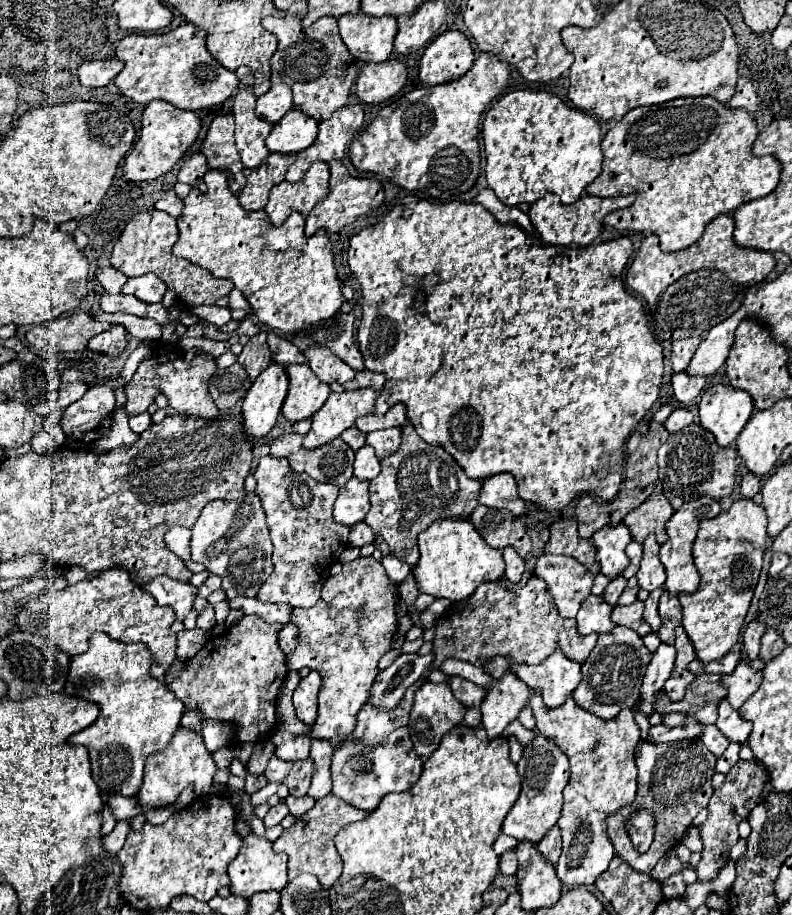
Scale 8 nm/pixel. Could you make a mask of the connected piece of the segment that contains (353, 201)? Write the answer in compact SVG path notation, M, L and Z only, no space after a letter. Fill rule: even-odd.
M329 162L331 168L331 182L329 182L329 196L327 200L321 200L315 206L315 212L311 216L307 216L307 224L305 224L305 234L311 236L317 230L327 230L327 232L339 232L343 226L355 222L359 216L377 210L383 204L383 188L375 178L355 178L351 176L343 162Z

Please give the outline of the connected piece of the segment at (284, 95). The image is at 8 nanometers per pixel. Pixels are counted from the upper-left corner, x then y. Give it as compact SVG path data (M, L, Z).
M273 72L271 74L271 90L257 98L255 112L257 112L259 118L269 120L271 124L275 124L291 108L293 108L291 88L287 88L287 84L283 84L283 80L277 76L277 72Z

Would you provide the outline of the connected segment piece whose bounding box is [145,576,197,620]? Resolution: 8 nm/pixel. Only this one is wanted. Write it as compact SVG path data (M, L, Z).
M159 576L145 584L145 590L155 596L159 606L175 608L177 620L183 620L187 612L193 610L193 600L197 596L197 588L189 582L179 582L167 576Z

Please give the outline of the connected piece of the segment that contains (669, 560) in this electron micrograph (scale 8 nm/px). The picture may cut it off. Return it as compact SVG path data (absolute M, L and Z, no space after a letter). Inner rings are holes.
M703 496L703 498L697 498L697 500L689 500L687 504L683 504L673 516L671 520L667 522L667 542L661 544L661 562L667 570L667 582L665 582L665 590L669 592L669 596L679 596L679 594L691 594L697 590L699 586L699 572L693 564L693 556L691 556L691 548L693 548L693 542L695 542L695 536L697 536L697 530L699 530L699 524L701 520L709 520L709 518L715 518L717 514L721 512L719 508L719 502L717 500L711 500L709 496Z

